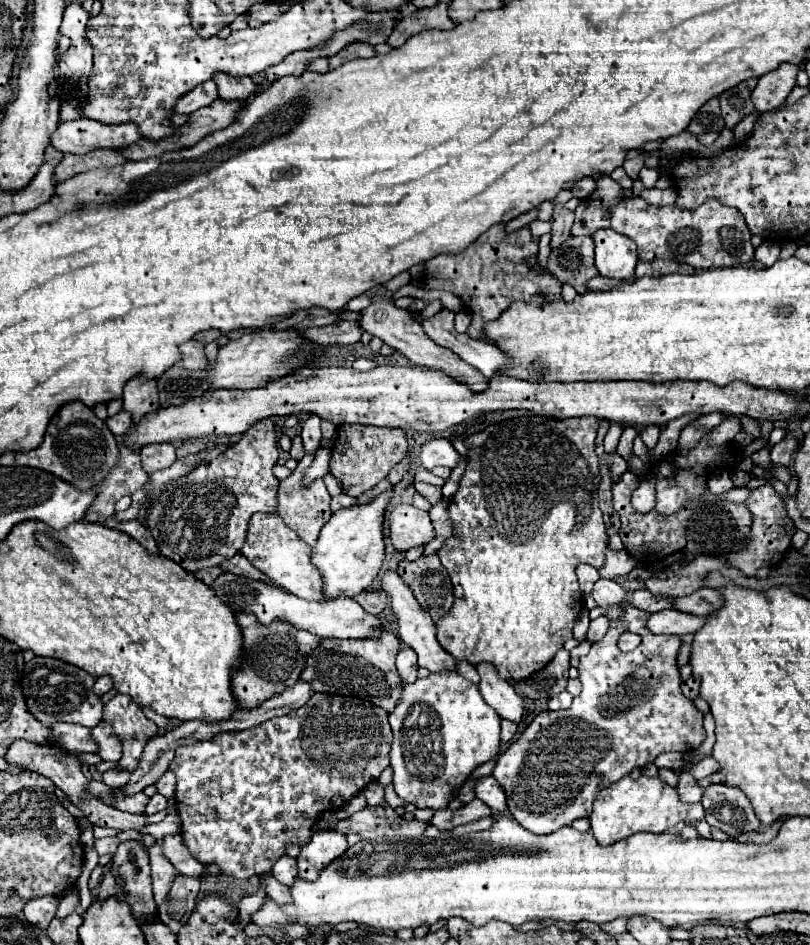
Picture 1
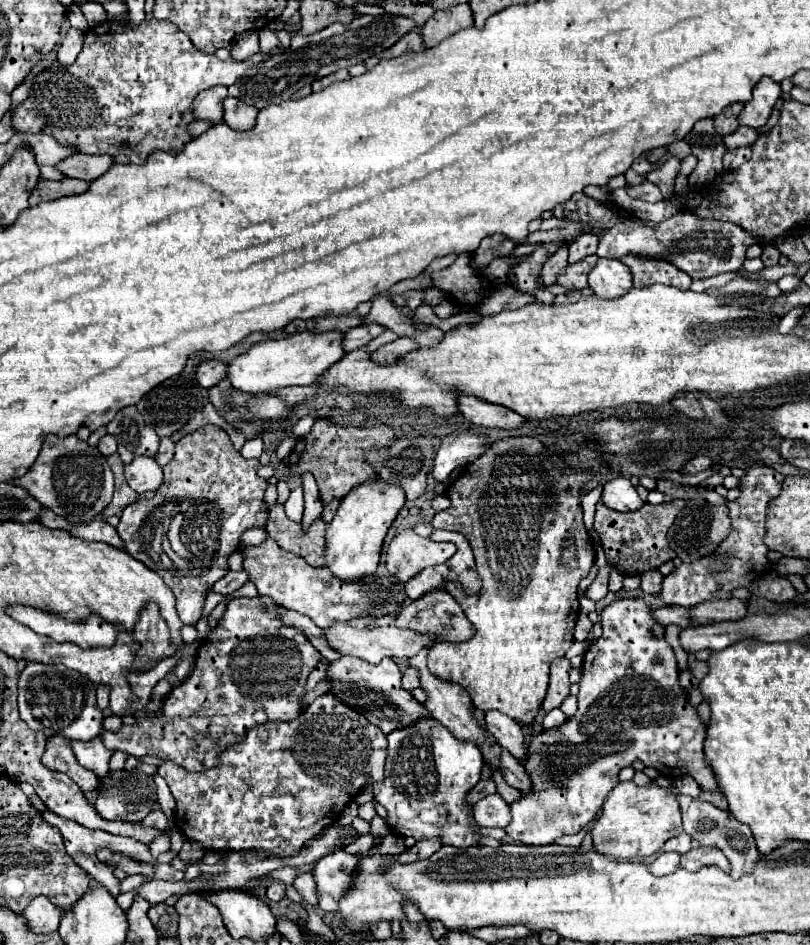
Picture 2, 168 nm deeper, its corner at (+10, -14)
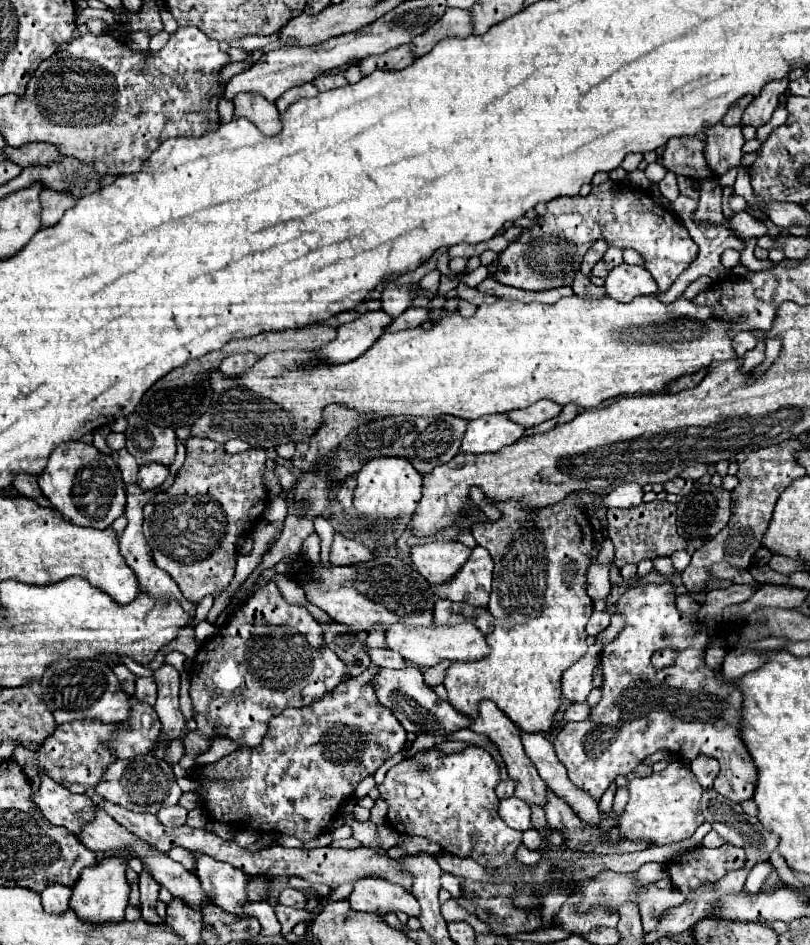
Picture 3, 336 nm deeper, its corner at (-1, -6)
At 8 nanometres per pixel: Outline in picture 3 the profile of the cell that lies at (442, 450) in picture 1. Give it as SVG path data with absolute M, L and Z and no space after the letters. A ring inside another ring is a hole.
M503 414L481 416L467 424L461 450L465 454L487 454L499 452L501 448L517 442L523 436L525 428L507 420Z

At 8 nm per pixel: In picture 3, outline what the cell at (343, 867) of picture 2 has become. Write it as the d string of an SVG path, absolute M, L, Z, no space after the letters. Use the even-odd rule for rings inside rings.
M357 878L349 896L349 906L355 912L405 912L407 916L419 916L417 898L409 890L403 890L403 886L395 886L385 878Z

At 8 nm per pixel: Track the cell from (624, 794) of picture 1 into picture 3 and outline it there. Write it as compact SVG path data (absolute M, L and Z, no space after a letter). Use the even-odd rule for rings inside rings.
M669 762L669 766L659 774L653 772L645 778L633 778L629 780L627 788L629 802L617 820L617 828L631 842L645 840L655 846L673 844L689 838L695 828L703 824L703 814L699 810L703 788L699 786L689 764L685 762Z

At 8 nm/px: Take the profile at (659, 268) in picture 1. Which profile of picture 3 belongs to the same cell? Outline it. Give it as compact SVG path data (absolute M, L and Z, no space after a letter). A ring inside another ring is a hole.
M607 180L601 186L593 186L587 196L555 198L547 204L547 214L539 218L541 224L523 230L505 252L499 254L499 266L495 280L521 290L549 290L559 286L571 286L571 272L579 270L583 254L595 240L607 240L609 246L633 248L643 260L645 268L653 274L659 292L667 292L675 278L689 268L697 258L699 248L687 234L687 228L665 208L653 202L645 190L619 186Z

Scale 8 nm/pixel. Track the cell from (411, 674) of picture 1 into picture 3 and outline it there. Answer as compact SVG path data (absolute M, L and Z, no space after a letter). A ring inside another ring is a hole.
M439 662L439 666L431 666L431 668L423 670L425 682L427 682L429 686L437 686L437 684L441 684L443 678L445 678L445 668L447 668L449 664L451 664L451 662Z

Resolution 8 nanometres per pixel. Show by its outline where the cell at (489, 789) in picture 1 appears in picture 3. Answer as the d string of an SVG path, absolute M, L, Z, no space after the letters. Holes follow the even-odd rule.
M517 796L499 800L499 816L505 820L507 826L511 826L515 830L523 832L523 830L531 828L531 820L529 820L531 810L529 810L527 802L523 802Z

